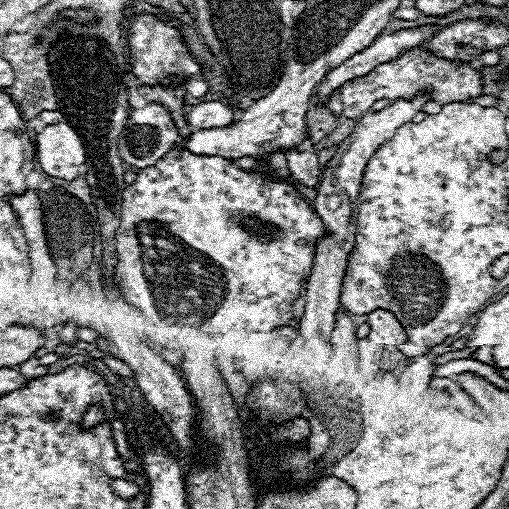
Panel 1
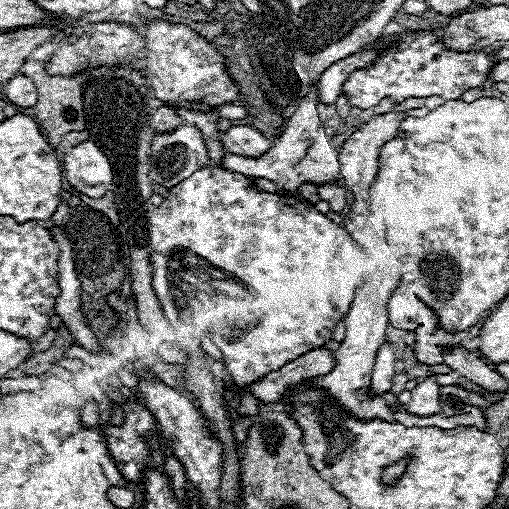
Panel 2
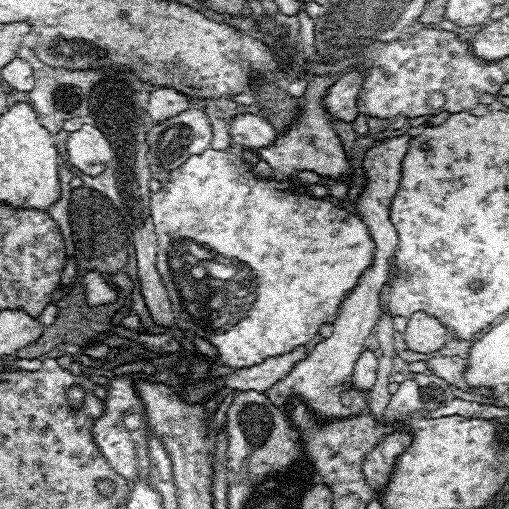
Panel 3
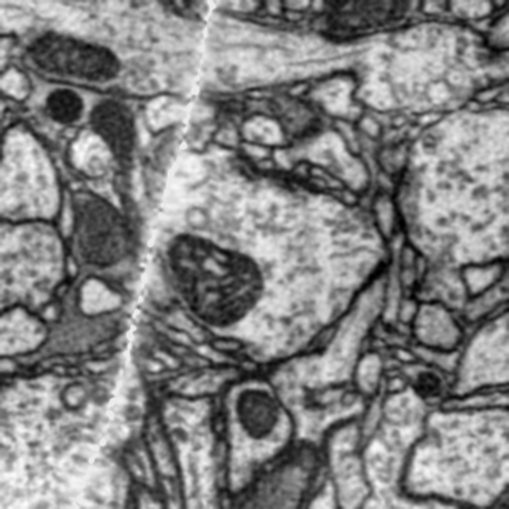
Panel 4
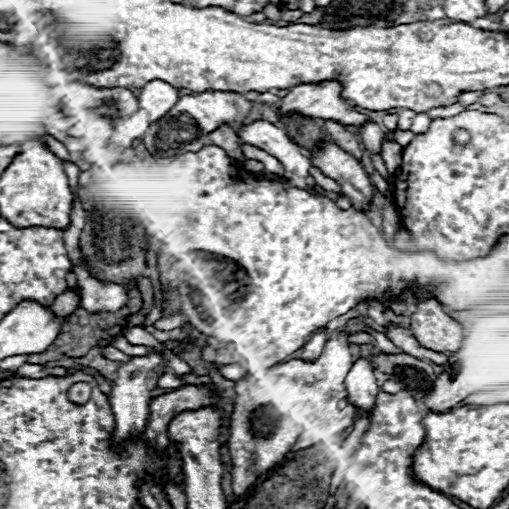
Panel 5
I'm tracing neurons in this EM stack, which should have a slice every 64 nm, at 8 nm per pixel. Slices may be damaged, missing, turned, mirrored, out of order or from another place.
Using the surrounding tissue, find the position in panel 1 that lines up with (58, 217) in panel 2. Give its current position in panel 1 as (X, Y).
(33, 196)

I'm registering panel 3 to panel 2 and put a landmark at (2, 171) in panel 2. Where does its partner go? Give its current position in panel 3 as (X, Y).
(1, 154)

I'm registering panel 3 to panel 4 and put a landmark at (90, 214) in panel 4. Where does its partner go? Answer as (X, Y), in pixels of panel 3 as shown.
(92, 207)

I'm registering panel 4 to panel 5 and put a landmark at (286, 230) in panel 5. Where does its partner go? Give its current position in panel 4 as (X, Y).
(293, 230)

